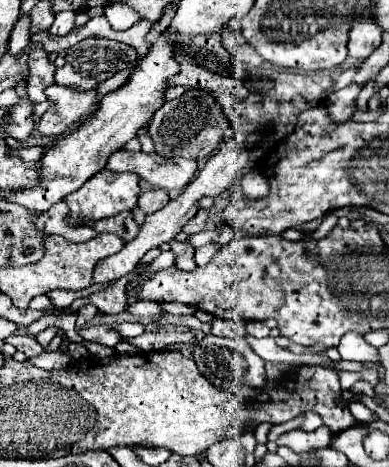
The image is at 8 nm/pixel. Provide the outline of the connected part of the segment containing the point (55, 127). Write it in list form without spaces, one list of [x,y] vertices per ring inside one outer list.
[[[55,83],[45,89],[45,94],[53,102],[53,111],[47,111],[39,121],[37,129],[43,135],[61,135],[77,123],[87,123],[99,111],[97,91],[73,93]]]

